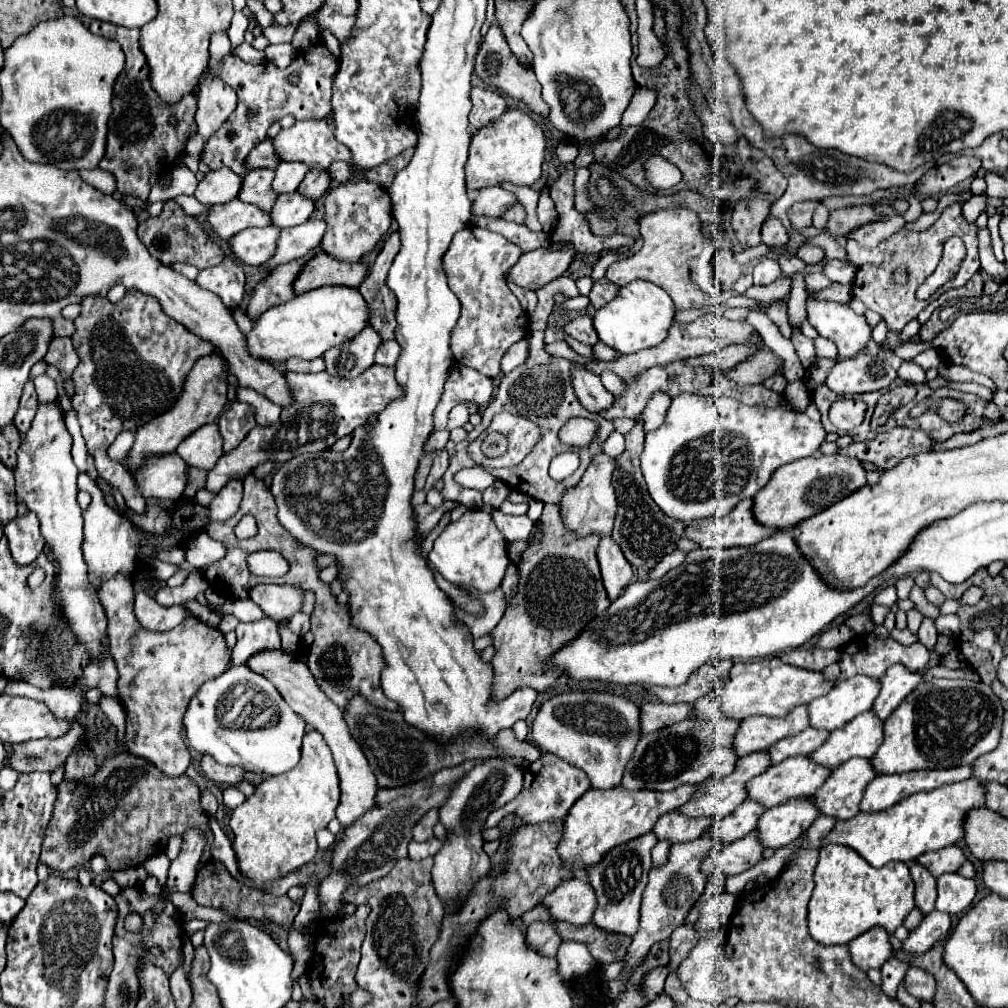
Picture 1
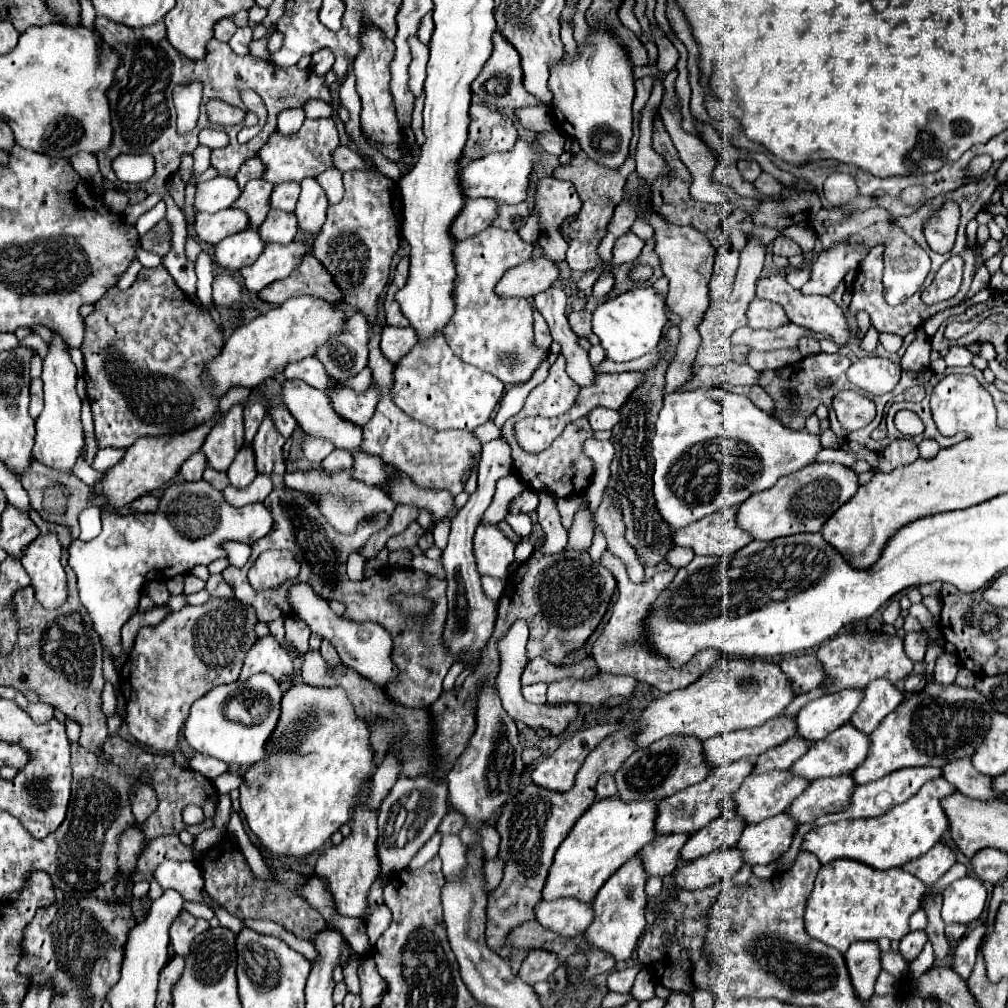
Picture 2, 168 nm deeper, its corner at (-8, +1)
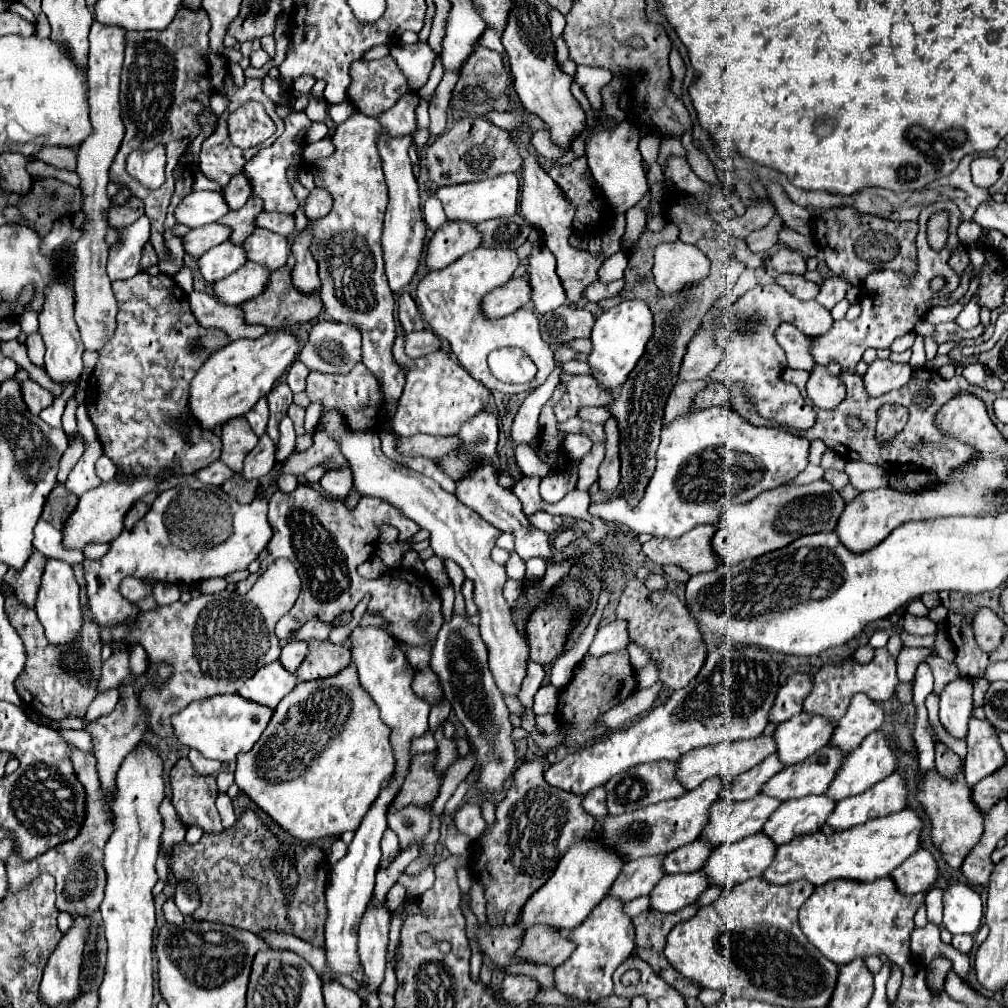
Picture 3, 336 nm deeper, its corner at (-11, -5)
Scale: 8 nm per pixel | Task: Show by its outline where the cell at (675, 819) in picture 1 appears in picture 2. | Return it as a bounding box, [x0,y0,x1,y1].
[638,833,686,877]

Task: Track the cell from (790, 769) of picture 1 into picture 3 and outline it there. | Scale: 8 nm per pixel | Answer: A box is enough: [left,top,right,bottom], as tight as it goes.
[705,795,781,847]

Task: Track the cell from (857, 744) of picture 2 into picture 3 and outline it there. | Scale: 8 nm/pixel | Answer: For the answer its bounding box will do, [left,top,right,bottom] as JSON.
[761,745,847,801]

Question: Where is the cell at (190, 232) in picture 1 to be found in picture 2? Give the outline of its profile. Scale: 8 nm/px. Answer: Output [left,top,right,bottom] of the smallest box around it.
[140,219,170,257]

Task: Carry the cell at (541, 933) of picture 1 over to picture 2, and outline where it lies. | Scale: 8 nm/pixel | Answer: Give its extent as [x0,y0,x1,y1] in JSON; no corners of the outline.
[518,951,558,985]

